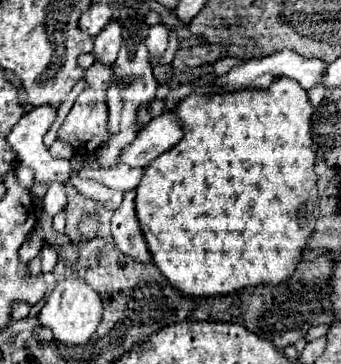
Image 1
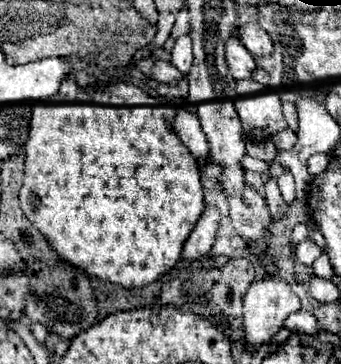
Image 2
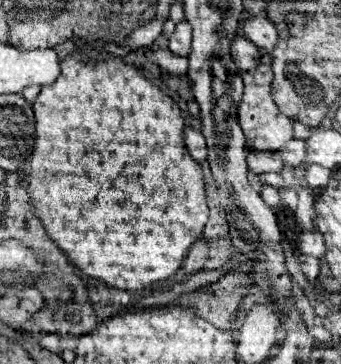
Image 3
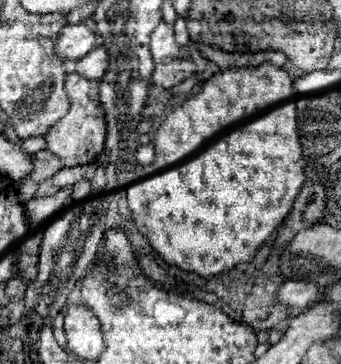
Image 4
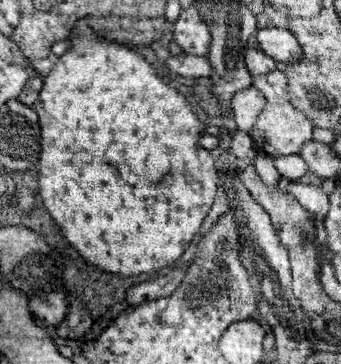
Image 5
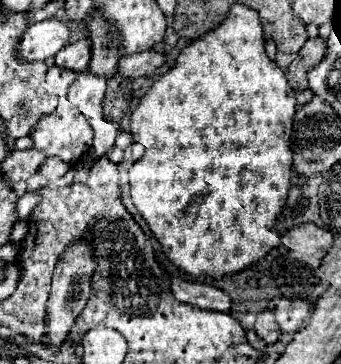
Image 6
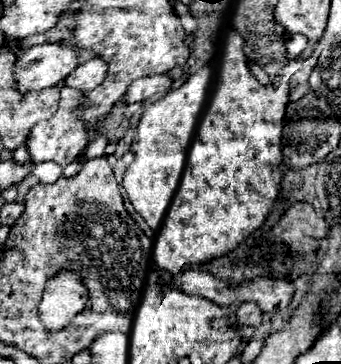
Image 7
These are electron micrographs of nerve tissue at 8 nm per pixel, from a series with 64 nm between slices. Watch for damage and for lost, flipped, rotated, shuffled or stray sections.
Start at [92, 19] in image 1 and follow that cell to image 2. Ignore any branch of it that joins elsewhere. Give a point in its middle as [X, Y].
[254, 39]

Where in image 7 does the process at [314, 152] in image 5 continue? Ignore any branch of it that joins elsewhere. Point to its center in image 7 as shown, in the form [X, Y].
[3, 175]

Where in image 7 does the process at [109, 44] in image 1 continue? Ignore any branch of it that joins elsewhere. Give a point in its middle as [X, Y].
[89, 76]

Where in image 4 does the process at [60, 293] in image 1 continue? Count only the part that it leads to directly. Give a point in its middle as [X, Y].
[83, 331]

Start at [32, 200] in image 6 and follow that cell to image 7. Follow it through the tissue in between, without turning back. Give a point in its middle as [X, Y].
[11, 213]

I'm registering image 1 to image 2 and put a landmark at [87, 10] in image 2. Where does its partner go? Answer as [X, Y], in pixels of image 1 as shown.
[253, 3]

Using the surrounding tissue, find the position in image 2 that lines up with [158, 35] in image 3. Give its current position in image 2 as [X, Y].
[160, 48]

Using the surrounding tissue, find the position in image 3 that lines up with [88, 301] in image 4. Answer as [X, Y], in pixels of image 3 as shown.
[247, 310]

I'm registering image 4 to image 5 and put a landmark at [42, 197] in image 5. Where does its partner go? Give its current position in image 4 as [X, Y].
[292, 195]

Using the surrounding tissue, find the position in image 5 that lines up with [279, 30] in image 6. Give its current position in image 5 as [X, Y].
[45, 37]

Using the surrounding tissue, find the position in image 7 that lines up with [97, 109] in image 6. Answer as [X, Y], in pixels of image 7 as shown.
[106, 125]

